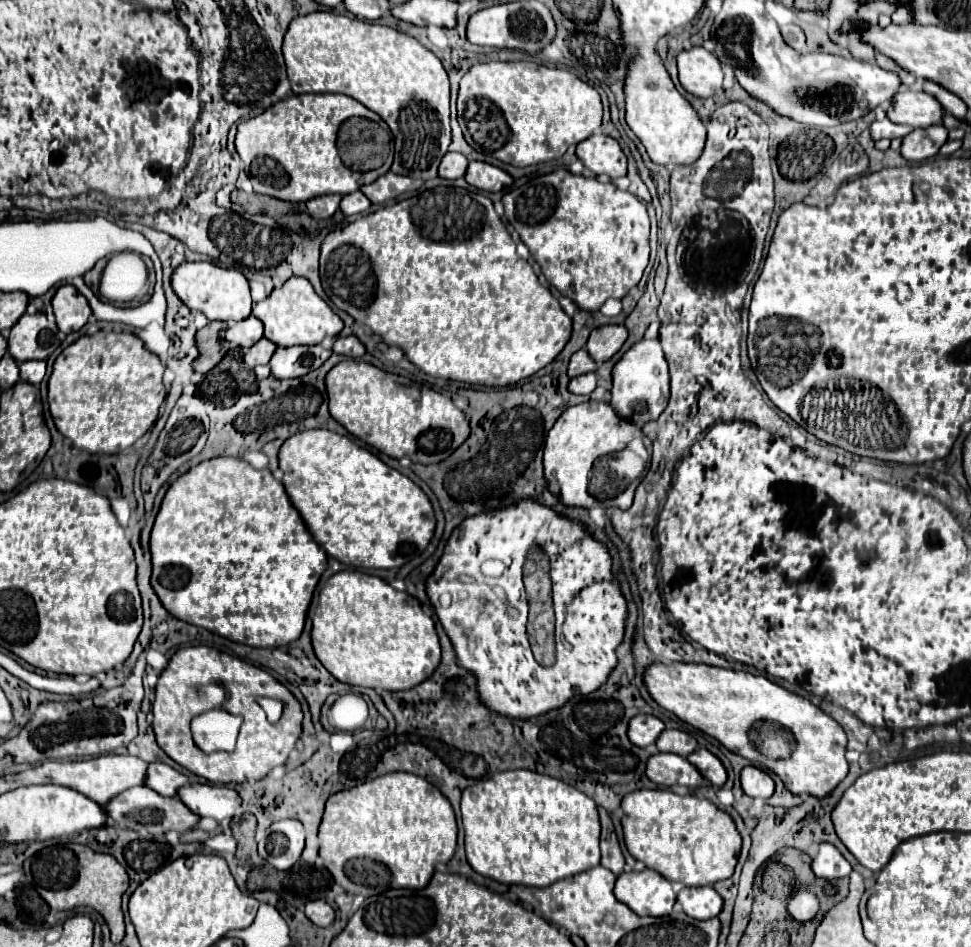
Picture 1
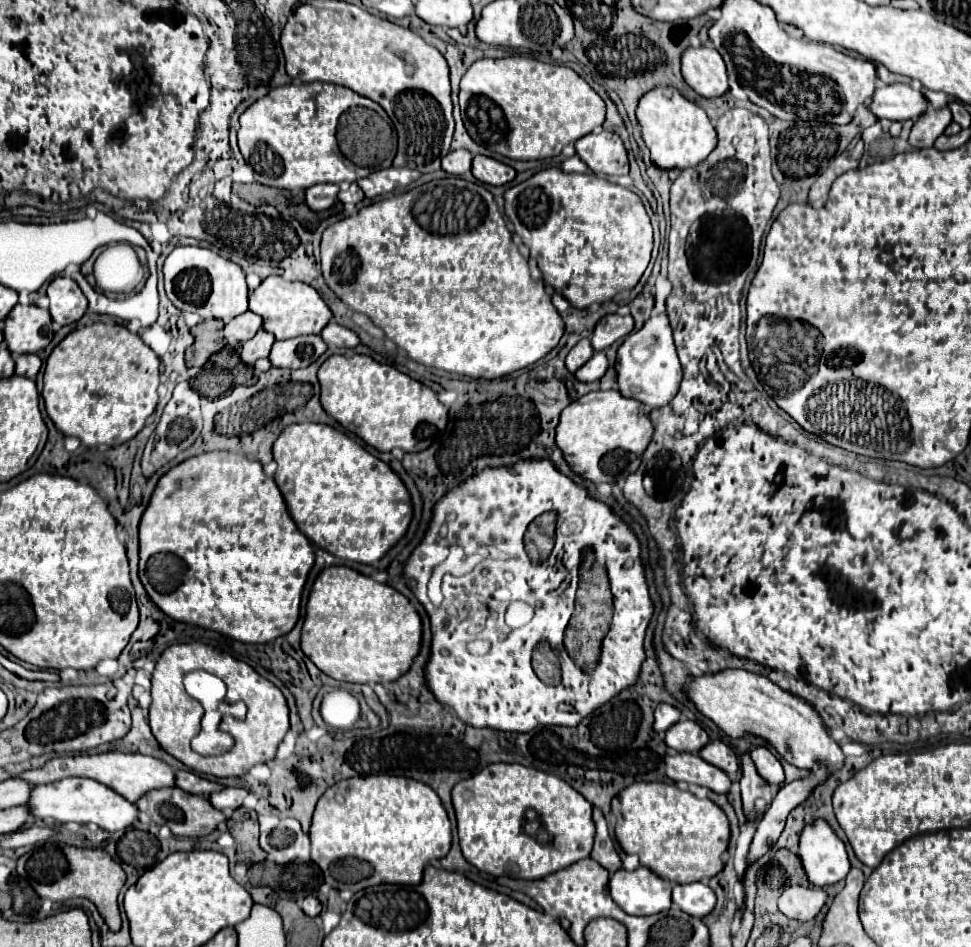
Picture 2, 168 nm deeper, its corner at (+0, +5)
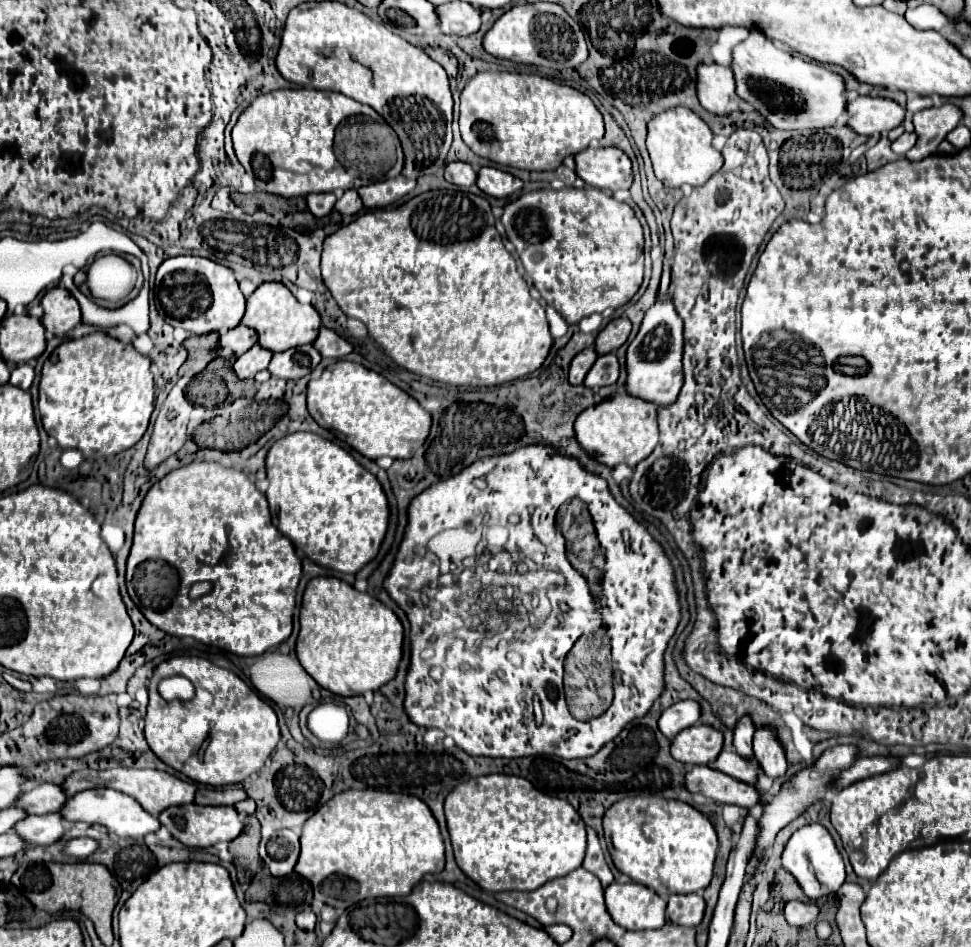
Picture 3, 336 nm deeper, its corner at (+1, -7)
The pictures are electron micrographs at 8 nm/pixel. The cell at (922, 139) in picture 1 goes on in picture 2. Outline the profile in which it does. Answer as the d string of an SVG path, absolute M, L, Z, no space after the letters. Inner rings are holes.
M949 108L943 110L927 110L911 128L909 144L913 148L931 148L933 142L943 134L943 130L951 124Z

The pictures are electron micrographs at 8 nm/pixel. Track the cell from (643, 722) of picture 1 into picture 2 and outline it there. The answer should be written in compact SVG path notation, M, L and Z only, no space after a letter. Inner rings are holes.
M659 704L655 710L655 722L653 722L653 730L657 730L657 734L665 732L669 726L673 726L679 720L679 710L669 706L669 704Z

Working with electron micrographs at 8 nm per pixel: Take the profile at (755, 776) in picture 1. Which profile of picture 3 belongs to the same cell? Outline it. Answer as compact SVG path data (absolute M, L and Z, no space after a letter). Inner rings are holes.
M770 726L756 730L756 734L754 734L754 756L760 762L760 768L770 778L782 776L788 768L784 746L780 744L776 730Z

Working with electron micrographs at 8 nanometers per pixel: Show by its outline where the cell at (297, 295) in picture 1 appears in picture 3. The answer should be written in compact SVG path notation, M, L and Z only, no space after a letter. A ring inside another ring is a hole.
M264 282L246 300L246 314L242 324L258 332L258 342L262 348L270 352L284 352L294 346L312 344L318 336L320 316L314 306L300 304L282 282Z

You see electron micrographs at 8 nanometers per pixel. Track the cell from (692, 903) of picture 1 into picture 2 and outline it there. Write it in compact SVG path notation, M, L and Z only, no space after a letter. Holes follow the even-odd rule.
M693 882L673 888L673 902L691 916L705 918L713 910L717 896L705 882Z

